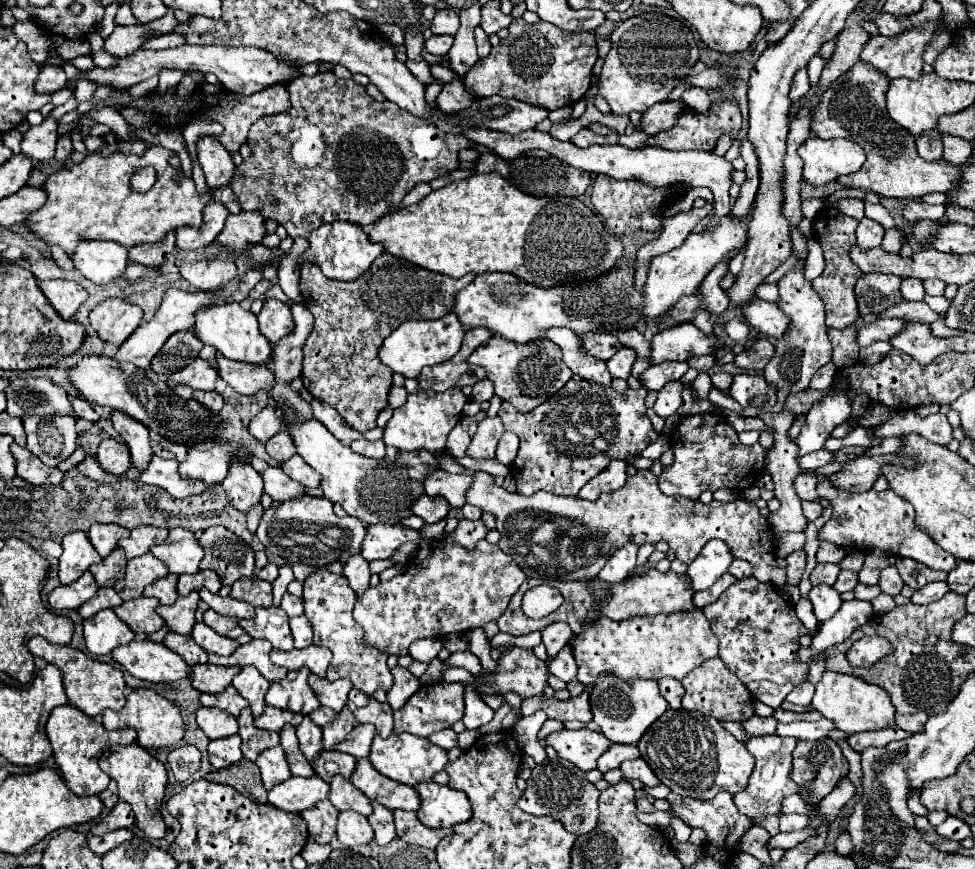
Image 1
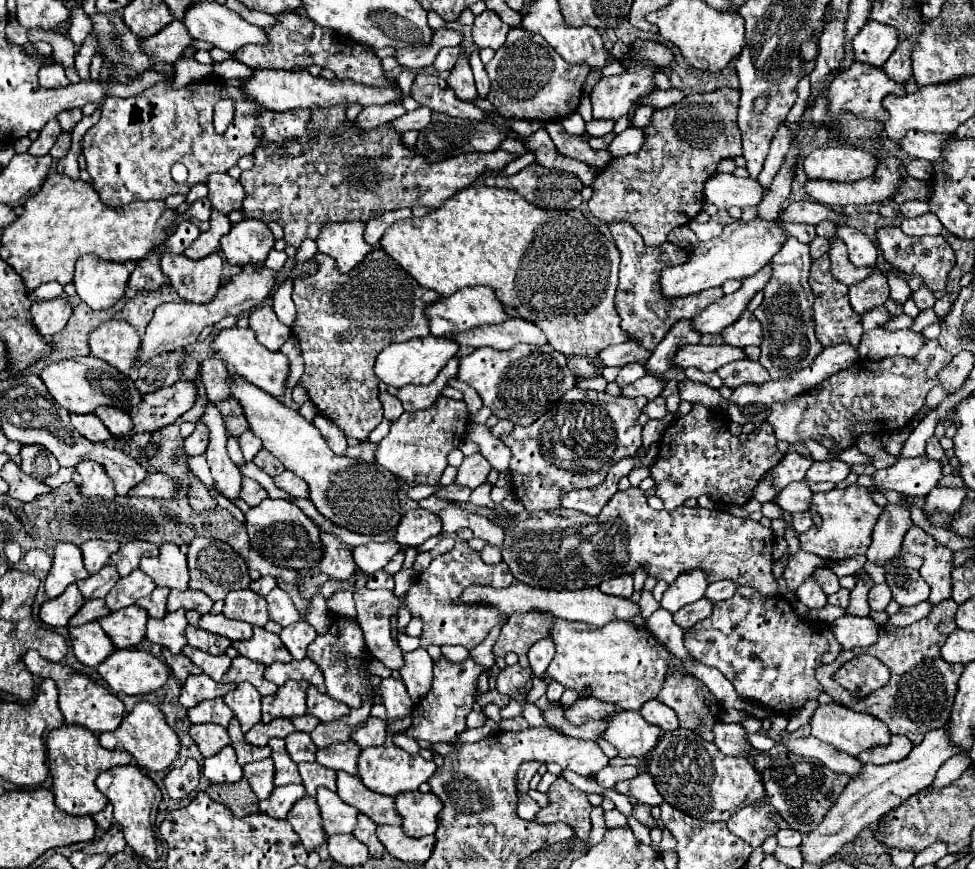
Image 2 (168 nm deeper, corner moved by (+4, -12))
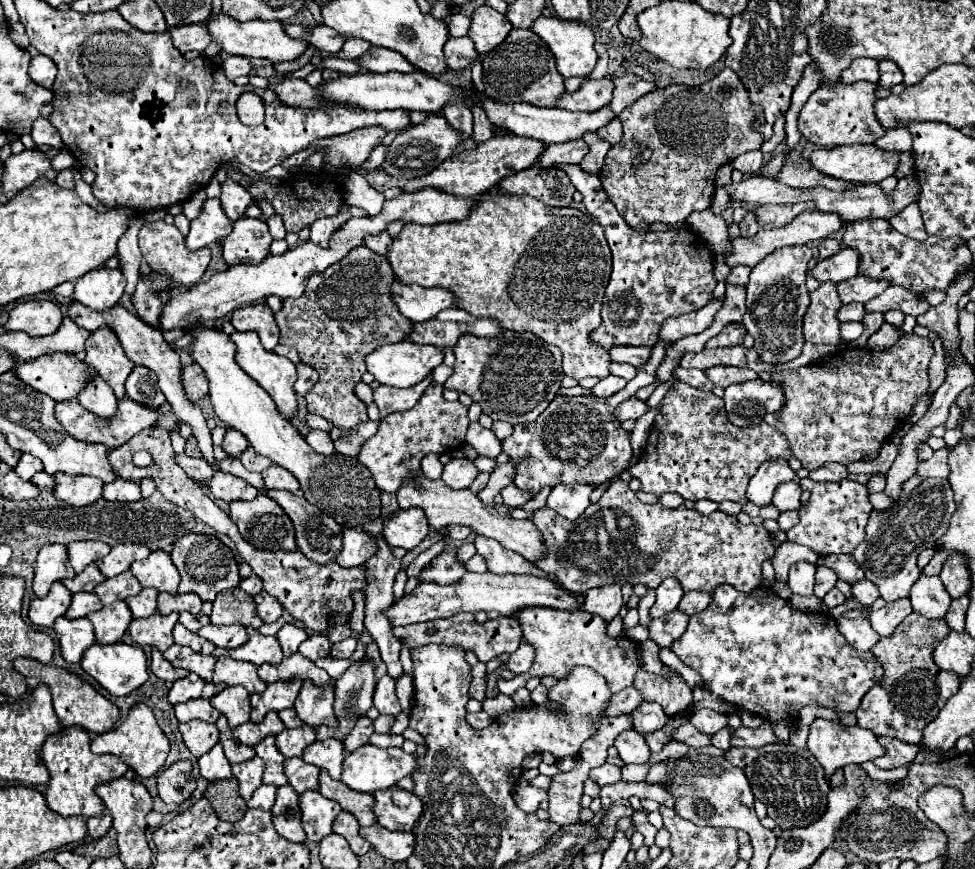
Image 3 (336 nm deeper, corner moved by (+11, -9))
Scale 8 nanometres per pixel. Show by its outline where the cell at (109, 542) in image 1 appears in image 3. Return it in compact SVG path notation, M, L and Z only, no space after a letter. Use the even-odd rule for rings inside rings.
M72 541L72 543L68 543L70 565L74 567L76 573L82 573L86 565L102 559L108 553L110 553L110 547L104 545L102 541Z

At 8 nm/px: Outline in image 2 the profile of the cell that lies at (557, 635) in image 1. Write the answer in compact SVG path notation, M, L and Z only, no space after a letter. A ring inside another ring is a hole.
M543 638L543 640L539 640L539 644L533 644L529 648L529 652L527 652L529 666L537 678L541 678L545 674L553 656L555 656L555 646L553 646L551 638Z

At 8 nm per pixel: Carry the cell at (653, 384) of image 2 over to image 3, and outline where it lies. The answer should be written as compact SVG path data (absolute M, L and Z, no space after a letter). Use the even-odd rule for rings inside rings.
M608 375L608 377L604 377L604 379L592 389L592 395L596 395L596 397L610 397L610 395L618 393L620 389L624 389L624 385L626 385L624 377Z

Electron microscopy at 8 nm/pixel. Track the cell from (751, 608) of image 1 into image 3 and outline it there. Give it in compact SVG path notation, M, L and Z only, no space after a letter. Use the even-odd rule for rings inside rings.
M720 585L714 591L712 603L704 611L690 617L686 633L674 641L670 649L702 675L706 687L712 689L714 695L744 711L756 713L770 723L794 723L798 709L804 705L822 705L830 709L840 705L840 711L854 713L864 693L884 675L882 665L874 661L872 653L856 651L844 641L842 633L836 629L836 621L830 615L800 613L766 587L752 593L740 593L732 585Z

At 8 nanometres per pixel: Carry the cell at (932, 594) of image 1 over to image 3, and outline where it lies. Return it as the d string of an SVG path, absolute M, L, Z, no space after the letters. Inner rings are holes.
M910 599L896 601L896 603L886 603L882 609L870 613L870 623L882 637L888 637L902 623L902 619L910 613L912 613Z

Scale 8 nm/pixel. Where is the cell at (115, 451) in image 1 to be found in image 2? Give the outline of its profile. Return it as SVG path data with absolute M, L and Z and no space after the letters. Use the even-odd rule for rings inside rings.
M87 460L83 464L77 464L75 470L81 476L81 484L79 484L81 496L87 496L87 498L93 498L93 496L115 498L113 482L111 482L111 478L107 478L105 470L99 464Z

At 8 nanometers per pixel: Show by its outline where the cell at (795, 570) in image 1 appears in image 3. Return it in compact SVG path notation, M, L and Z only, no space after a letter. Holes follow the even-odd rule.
M782 543L776 553L774 553L774 571L776 571L776 581L788 581L788 571L794 563L798 561L808 561L808 563L816 563L818 555L802 545L792 545L792 543Z

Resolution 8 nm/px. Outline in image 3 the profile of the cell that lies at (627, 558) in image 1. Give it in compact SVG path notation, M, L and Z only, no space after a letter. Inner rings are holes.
M602 585L594 587L586 593L584 611L604 617L606 621L612 621L620 607L622 607L622 587L620 585Z

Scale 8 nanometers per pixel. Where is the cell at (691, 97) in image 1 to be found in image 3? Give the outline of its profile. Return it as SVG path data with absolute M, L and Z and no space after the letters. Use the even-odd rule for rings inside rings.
M632 75L614 77L614 83L616 83L616 89L614 89L614 99L610 103L610 109L612 109L614 117L618 117L626 107L636 103L640 97L644 97L644 95L648 95L648 93L658 89L650 81L642 81L642 79L632 81Z

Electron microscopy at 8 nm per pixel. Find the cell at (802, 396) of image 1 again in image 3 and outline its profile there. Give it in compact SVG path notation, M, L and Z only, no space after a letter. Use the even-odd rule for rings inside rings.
M906 333L900 337L898 345L886 351L848 347L820 363L800 367L798 371L780 371L772 375L772 381L780 383L784 389L784 407L776 413L766 415L764 421L784 433L792 453L808 471L818 469L820 465L830 461L848 465L866 457L874 459L886 437L892 433L892 425L904 421L910 415L916 397L928 391L928 365L932 357L934 343L930 341L930 337Z

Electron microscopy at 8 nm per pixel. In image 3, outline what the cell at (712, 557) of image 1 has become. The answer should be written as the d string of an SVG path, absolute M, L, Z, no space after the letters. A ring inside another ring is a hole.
M668 577L660 583L660 587L656 589L656 603L650 609L652 617L662 617L664 613L670 613L672 609L676 609L680 605L680 599L684 597L684 589L680 585L678 579Z

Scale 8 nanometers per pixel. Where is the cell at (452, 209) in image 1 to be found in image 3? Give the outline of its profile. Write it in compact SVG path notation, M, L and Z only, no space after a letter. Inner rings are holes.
M482 193L478 197L478 201L474 201L468 219L462 221L450 221L450 223L438 223L438 225L416 225L416 223L406 223L404 229L392 239L392 243L388 245L388 261L396 273L396 277L404 283L404 285L420 285L420 287L446 287L452 293L456 293L456 301L460 301L460 307L476 317L496 317L500 321L500 325L504 325L506 329L512 331L530 331L536 337L544 339L546 343L556 345L562 351L564 357L564 373L568 377L574 379L584 379L584 377L606 377L610 371L610 355L606 349L602 349L598 343L594 343L590 339L590 333L600 327L600 305L602 305L602 297L604 297L604 289L608 285L610 279L610 269L612 269L612 261L610 261L610 247L604 239L604 231L602 227L592 221L588 215L584 215L580 209L576 207L548 207L544 203L540 203L534 197L528 195L498 195L498 193Z

